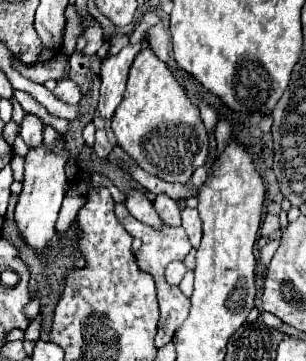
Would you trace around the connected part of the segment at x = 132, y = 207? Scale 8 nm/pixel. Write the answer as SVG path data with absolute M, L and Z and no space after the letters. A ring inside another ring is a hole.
M129 191L129 195L127 195L127 209L129 209L129 213L137 219L137 221L141 221L143 225L149 225L149 227L153 227L153 229L163 229L163 221L159 219L159 215L157 215L157 211L155 211L155 207L153 207L153 203L141 193L141 191Z

